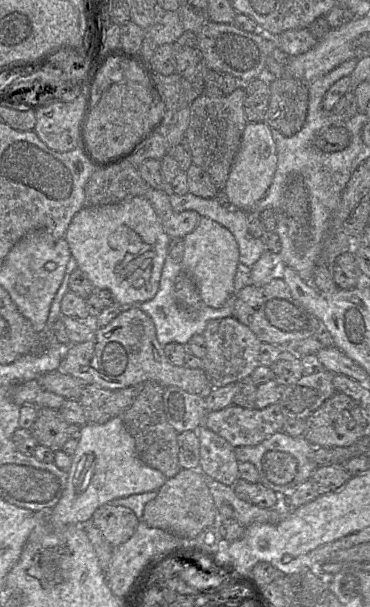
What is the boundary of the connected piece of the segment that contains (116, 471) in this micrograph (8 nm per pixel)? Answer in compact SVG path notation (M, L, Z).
M122 415L103 424L86 423L80 429L64 492L57 504L44 515L53 527L87 524L91 522L94 511L110 500L158 491L166 479L162 472L140 460L135 441L125 428Z

